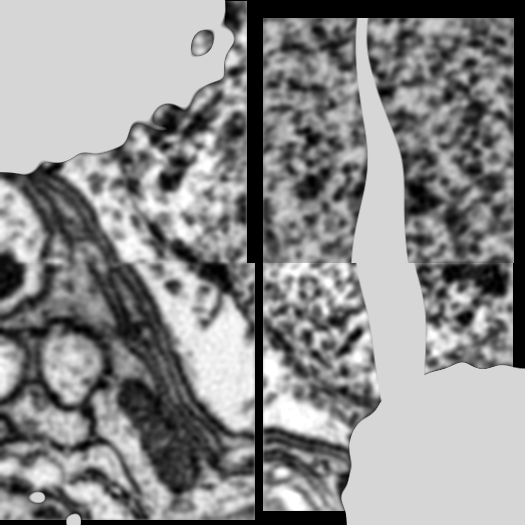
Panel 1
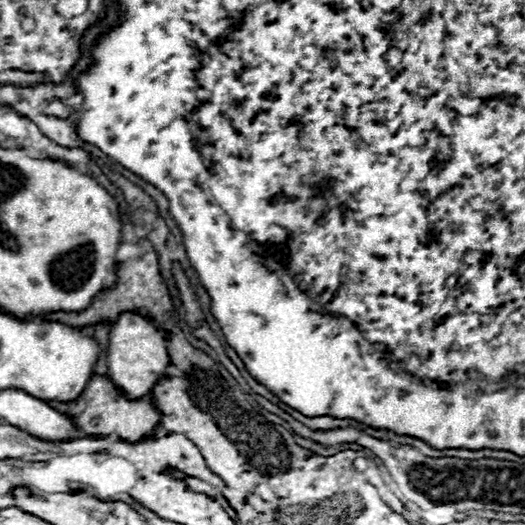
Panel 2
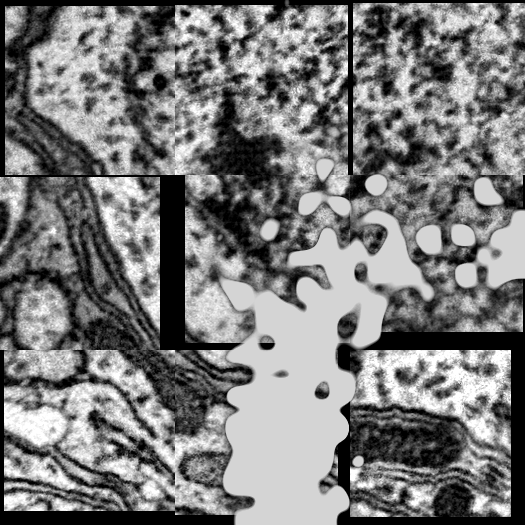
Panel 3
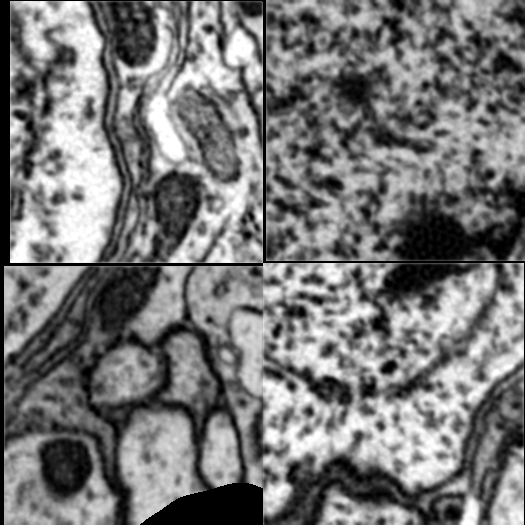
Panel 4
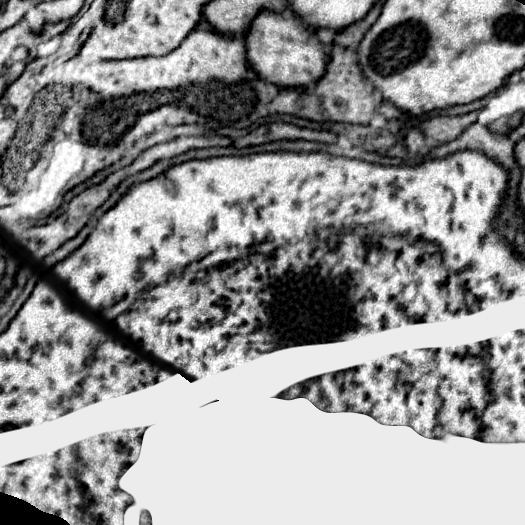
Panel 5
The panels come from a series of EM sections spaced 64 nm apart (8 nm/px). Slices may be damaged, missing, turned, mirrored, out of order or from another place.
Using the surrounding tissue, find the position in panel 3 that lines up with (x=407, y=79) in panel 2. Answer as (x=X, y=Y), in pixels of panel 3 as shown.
(x=337, y=50)

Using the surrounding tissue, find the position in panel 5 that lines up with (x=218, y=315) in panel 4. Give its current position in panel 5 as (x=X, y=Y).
(x=172, y=7)

